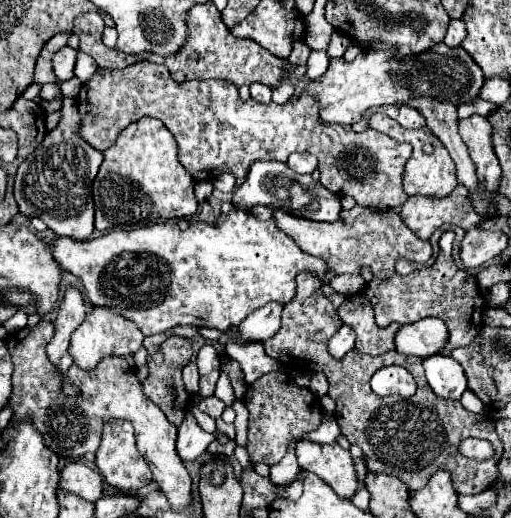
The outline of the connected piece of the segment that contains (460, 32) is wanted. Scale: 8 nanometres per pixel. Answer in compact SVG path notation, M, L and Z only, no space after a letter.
M459 19L459 21L451 21L449 27L447 27L447 35L445 35L443 43L445 43L447 47L459 47L459 45L463 43L465 35L467 35L465 23L463 23L461 19Z

